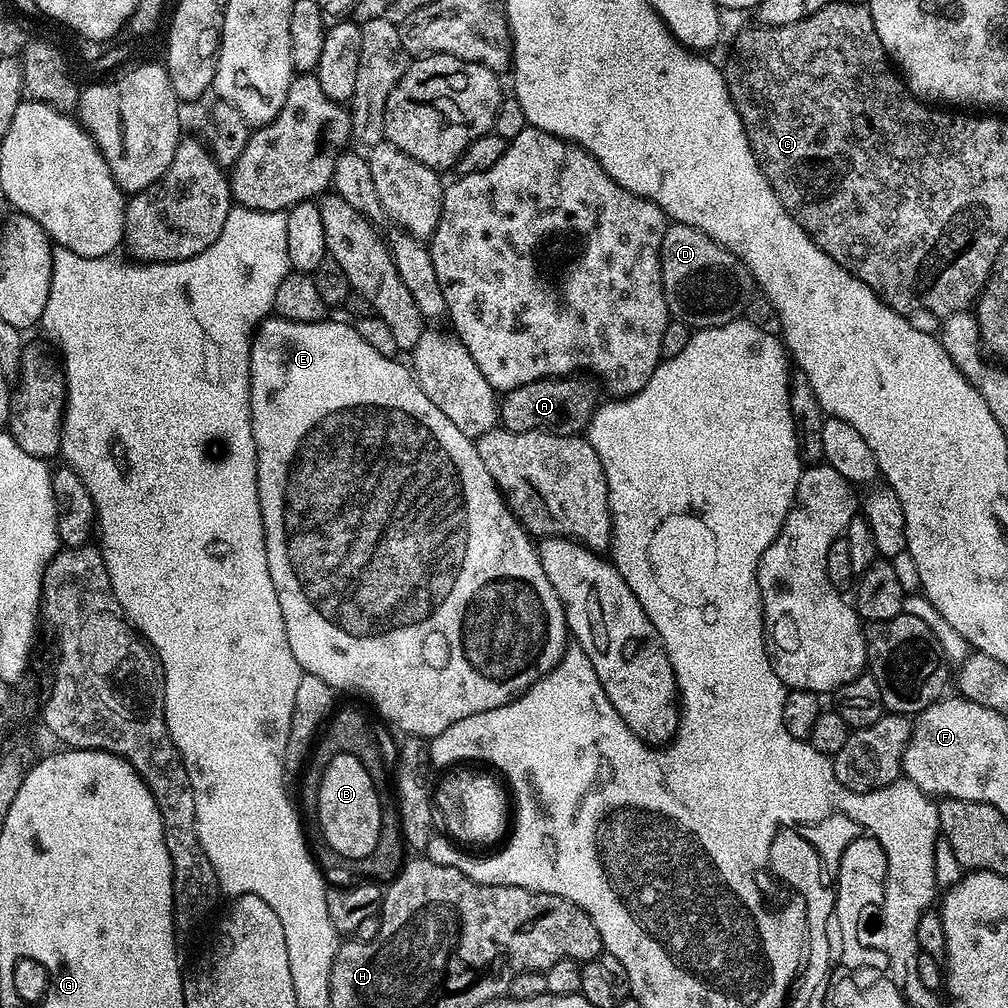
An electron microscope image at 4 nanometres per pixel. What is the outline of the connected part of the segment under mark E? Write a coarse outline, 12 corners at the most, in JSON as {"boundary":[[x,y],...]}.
{"boundary":[[351,323],[250,410],[298,666],[431,738],[564,657],[476,440]]}

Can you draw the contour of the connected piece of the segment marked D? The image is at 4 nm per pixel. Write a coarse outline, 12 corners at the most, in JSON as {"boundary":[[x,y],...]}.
{"boundary":[[694,226],[660,247],[669,313],[696,330],[741,319],[752,273]]}

